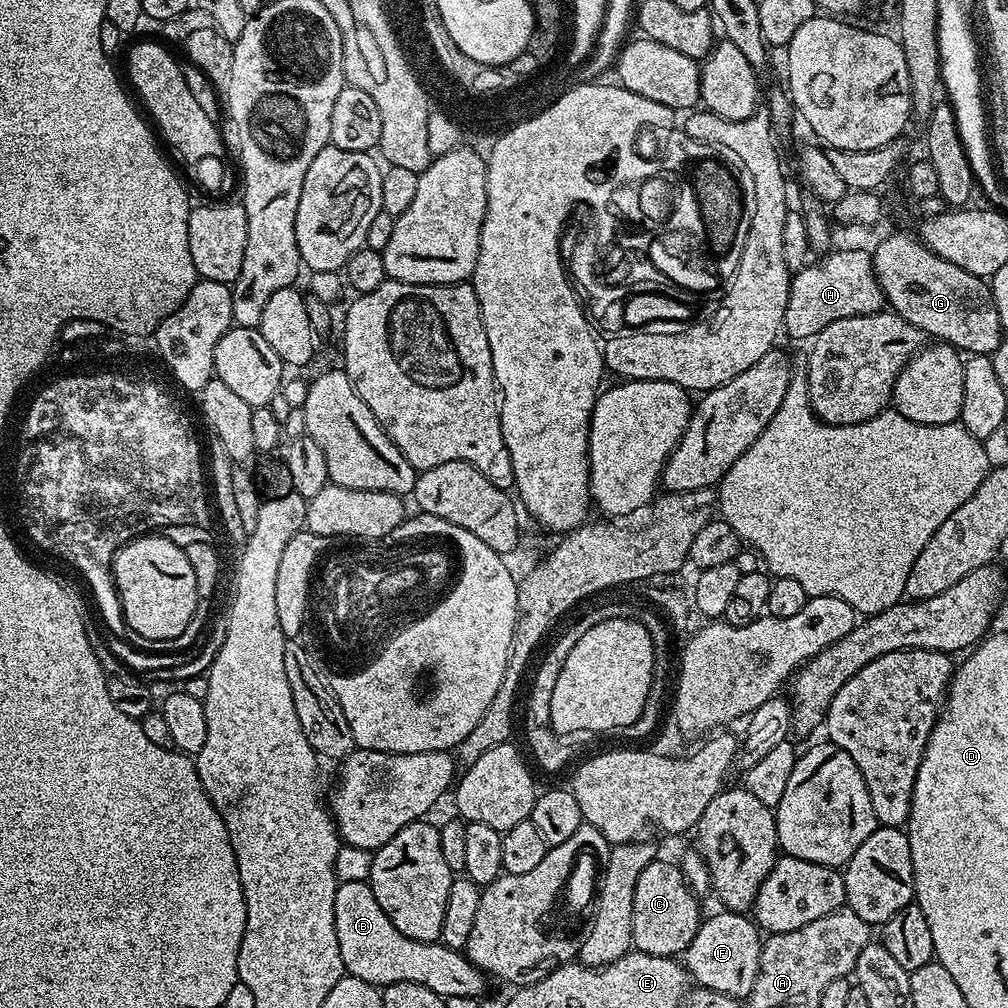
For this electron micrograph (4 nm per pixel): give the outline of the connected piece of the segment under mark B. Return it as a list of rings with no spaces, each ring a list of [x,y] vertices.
[[[367,880],[362,882],[337,883],[334,894],[334,930],[338,934],[338,950],[342,954],[342,962],[347,975],[362,978],[362,982],[370,982],[377,986],[394,982],[414,982],[418,986],[426,986],[426,990],[434,990],[434,994],[445,998],[477,998],[483,997],[488,988],[489,977],[481,972],[463,951],[448,948],[442,942],[422,942],[414,938],[406,938],[390,918],[386,918],[386,910],[378,906],[378,898],[374,898],[374,890]]]

